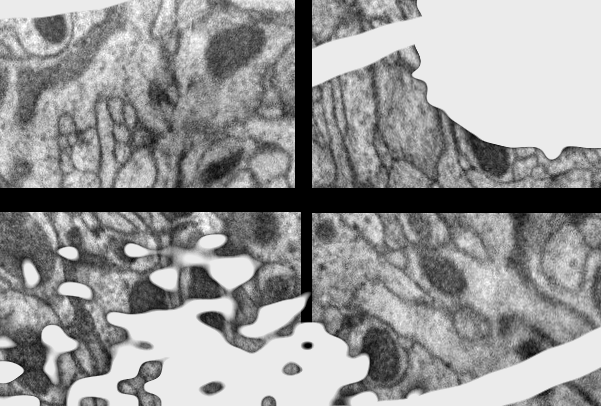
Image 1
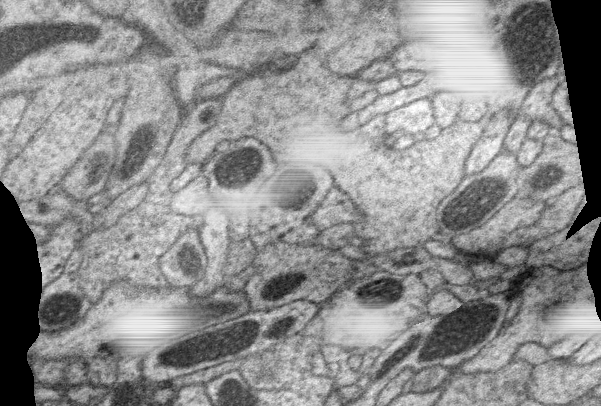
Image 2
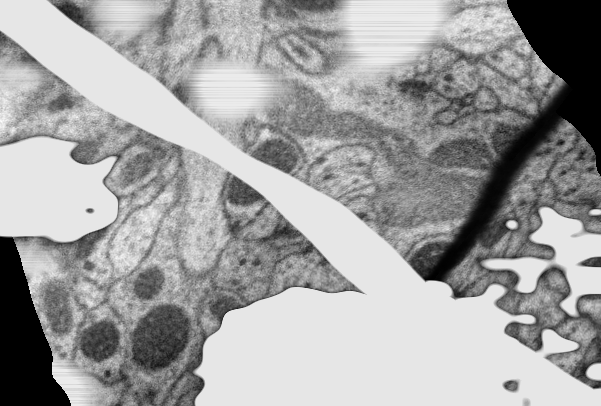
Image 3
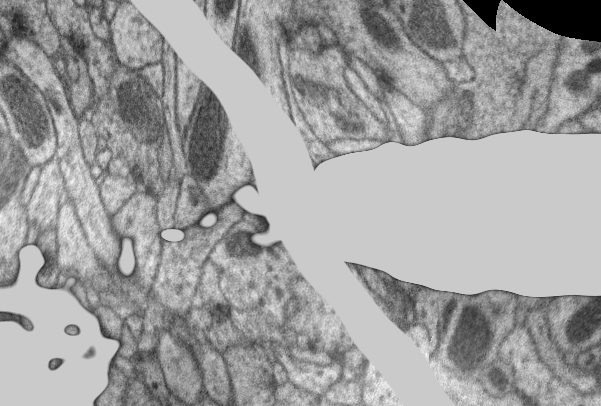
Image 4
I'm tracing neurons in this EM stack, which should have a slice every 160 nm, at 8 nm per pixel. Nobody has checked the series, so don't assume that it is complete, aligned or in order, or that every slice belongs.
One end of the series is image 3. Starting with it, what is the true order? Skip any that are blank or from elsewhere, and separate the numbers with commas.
3, 1, 2, 4

